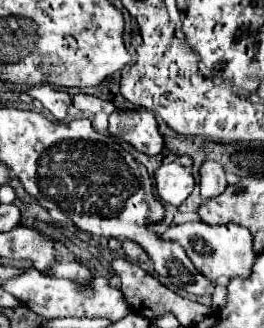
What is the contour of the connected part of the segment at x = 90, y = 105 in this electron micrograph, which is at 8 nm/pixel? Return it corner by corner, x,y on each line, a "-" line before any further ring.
79,93
79,95
75,95
73,97
73,105
77,107
77,109
81,109
83,113
107,113
107,115
111,115
111,113
115,113
117,111
117,107
113,105
113,103
109,103
109,101
103,101
103,99
99,99
99,97
95,97
95,95
85,95
85,93

